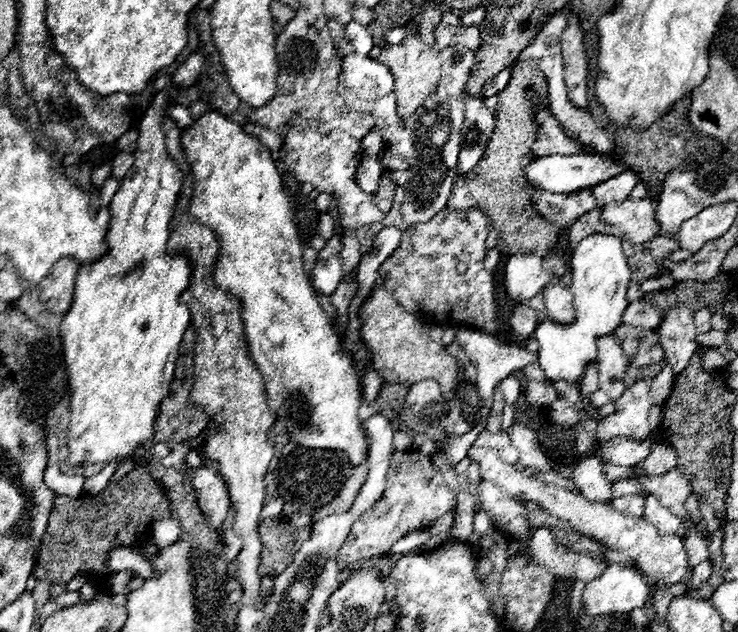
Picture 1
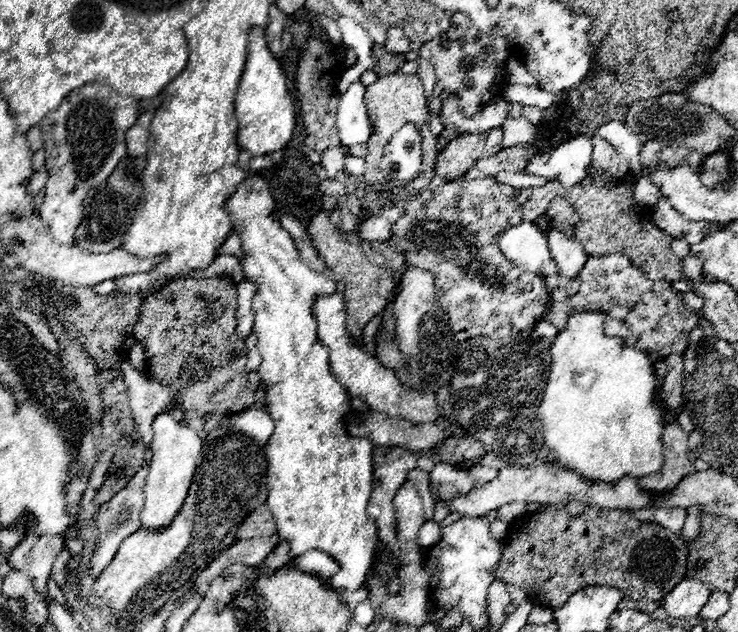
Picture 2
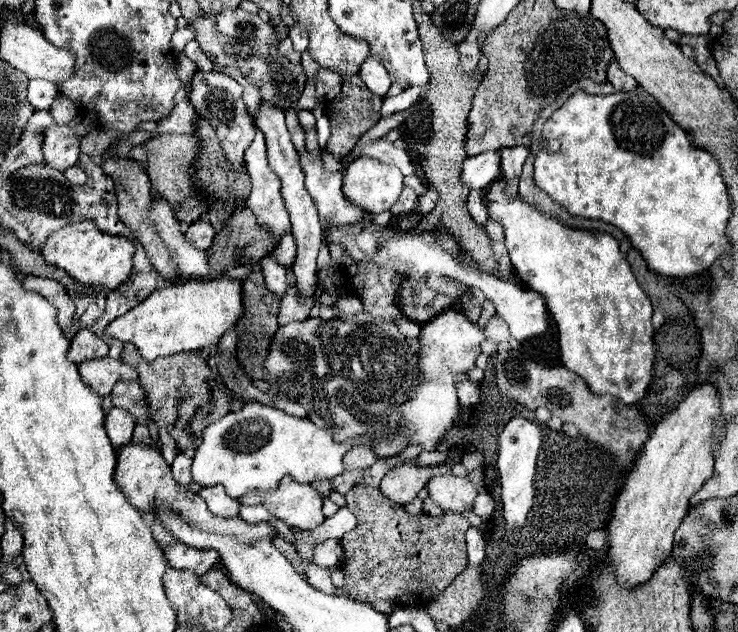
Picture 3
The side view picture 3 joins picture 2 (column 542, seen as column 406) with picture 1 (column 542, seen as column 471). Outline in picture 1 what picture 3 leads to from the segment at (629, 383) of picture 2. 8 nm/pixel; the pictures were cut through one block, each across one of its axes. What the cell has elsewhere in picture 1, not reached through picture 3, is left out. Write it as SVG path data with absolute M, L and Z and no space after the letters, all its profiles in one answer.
M592 234L576 246L576 256L570 260L574 292L574 310L576 320L572 324L556 324L550 318L544 318L534 330L534 338L540 344L538 364L546 374L548 382L564 380L568 384L582 384L584 368L598 360L596 340L600 336L610 336L622 324L622 314L628 306L626 292L630 284L630 268L622 252L622 240L606 234Z

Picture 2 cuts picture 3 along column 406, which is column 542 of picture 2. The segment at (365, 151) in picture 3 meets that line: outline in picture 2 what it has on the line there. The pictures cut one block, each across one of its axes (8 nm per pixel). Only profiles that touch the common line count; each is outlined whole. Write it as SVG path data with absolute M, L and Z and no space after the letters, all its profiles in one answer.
M588 136L572 138L550 152L536 154L528 160L524 174L556 178L564 188L572 188L586 176L586 168L592 164L592 150L594 144Z

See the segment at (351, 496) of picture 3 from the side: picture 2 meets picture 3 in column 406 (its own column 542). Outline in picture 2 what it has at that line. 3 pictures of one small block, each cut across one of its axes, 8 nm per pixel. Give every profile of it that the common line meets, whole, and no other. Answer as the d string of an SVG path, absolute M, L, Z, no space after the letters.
M588 506L580 516L570 518L564 510L554 512L538 512L538 514L524 514L516 518L508 528L508 548L504 550L500 564L496 568L496 578L502 578L504 584L514 584L518 588L524 588L530 596L534 606L556 610L562 606L576 590L590 586L590 584L604 584L604 586L616 586L624 598L634 600L654 600L660 602L670 588L674 588L682 578L686 578L688 568L688 544L682 536L676 536L674 532L650 524L640 522L630 516L626 510L602 510Z

